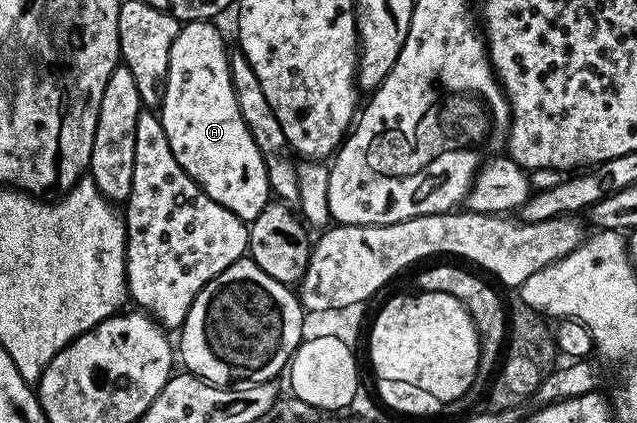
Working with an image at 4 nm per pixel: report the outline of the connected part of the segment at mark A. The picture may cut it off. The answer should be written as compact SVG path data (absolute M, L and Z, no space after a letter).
M213 21L187 22L179 29L176 40L172 40L160 117L164 132L168 132L168 144L172 148L172 156L176 156L176 164L180 164L180 168L184 168L184 172L192 176L192 180L196 180L202 191L216 200L216 204L224 204L228 212L249 224L272 201L268 172L264 168L264 156L260 156L260 148L256 148L256 140L252 140L248 124L244 124L244 116L240 116L240 104L236 104L236 92L232 88L228 45L214 25Z

